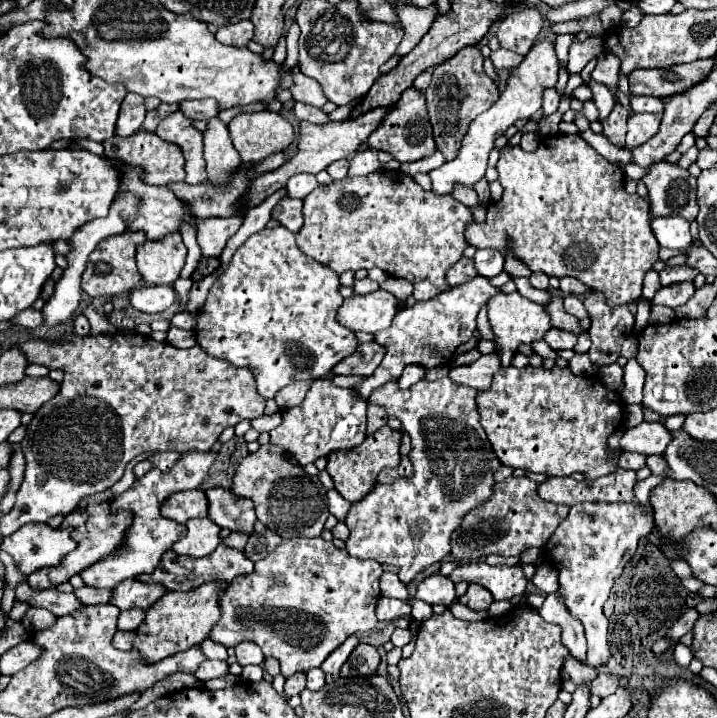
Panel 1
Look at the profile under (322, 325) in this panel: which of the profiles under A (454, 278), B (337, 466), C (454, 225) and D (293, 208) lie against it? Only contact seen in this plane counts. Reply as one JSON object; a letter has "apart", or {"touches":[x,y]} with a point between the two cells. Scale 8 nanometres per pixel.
{"A":"apart","B":"apart","C":{"touches":[313,258]},"D":{"touches":[287,228]}}

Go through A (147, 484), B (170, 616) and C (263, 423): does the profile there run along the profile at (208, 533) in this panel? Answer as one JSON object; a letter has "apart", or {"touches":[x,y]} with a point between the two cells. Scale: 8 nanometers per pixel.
{"A":{"touches":[181,537]},"B":"apart","C":"apart"}

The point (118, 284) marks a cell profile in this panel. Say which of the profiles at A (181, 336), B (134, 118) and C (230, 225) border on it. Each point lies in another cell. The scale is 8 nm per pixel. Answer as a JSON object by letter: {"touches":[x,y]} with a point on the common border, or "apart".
{"A":"apart","B":"apart","C":"apart"}

